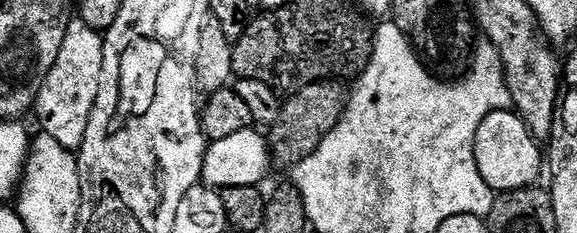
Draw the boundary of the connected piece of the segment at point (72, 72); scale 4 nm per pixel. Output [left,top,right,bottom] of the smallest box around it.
[35,18,104,150]

